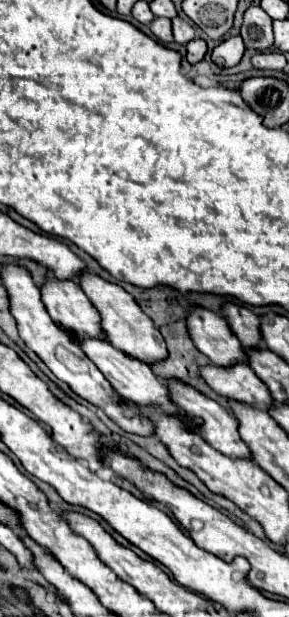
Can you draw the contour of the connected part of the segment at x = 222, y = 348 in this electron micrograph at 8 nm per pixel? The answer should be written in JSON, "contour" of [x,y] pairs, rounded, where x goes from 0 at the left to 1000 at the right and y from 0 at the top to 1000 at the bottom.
{"contour":[[[657,501],[651,536],[671,559],[754,595],[858,588],[858,569],[830,559],[789,524],[720,501]]]}

